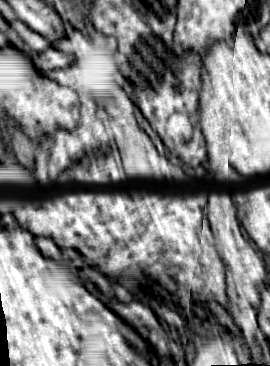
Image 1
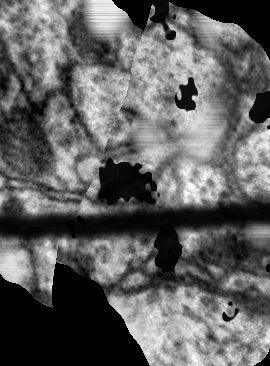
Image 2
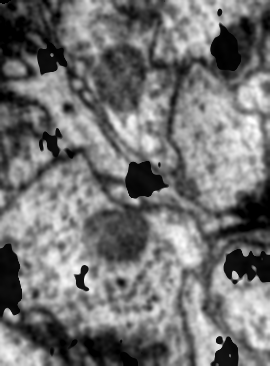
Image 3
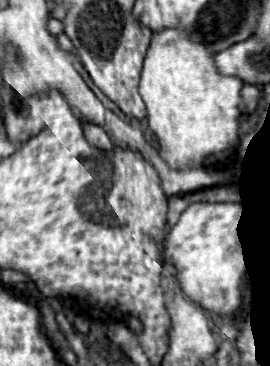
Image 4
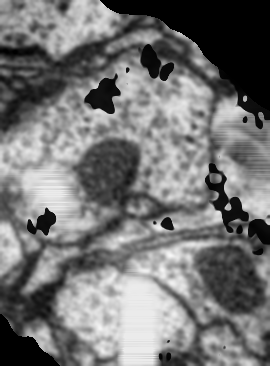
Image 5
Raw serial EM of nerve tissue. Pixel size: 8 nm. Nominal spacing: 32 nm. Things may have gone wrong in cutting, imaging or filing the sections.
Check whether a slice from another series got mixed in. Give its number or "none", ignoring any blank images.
none

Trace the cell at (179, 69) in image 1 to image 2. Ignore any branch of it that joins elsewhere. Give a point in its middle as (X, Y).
(47, 148)

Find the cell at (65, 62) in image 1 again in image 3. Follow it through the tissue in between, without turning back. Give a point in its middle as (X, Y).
(10, 64)

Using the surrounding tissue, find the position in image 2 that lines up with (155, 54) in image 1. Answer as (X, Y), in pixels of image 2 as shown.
(24, 133)

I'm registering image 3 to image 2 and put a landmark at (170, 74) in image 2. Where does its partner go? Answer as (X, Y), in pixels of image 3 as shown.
(226, 158)

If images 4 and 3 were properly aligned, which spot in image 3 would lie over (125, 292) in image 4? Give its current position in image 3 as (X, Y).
(147, 321)

